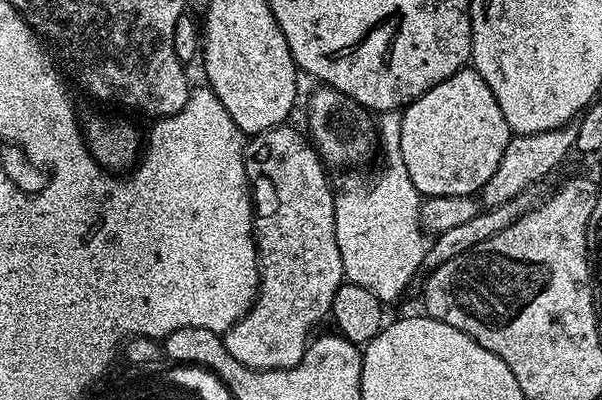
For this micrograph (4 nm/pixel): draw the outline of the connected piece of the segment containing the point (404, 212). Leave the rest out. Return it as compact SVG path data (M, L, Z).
M399 110L379 116L376 131L385 167L374 175L354 175L344 180L333 203L343 276L347 282L377 293L383 303L396 300L405 291L418 267L425 264L433 243L420 220L424 199L412 183L400 150L401 122Z

